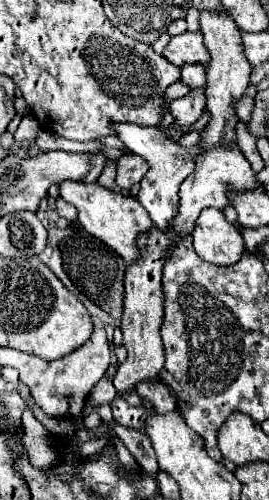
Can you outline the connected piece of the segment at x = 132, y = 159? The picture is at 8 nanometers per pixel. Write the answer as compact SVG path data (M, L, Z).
M125 154L123 158L117 160L117 176L115 182L121 188L131 188L133 184L141 182L141 178L145 176L147 168L145 168L145 160L141 160L141 156L137 154Z

